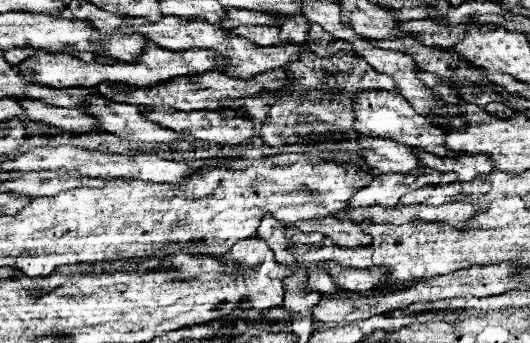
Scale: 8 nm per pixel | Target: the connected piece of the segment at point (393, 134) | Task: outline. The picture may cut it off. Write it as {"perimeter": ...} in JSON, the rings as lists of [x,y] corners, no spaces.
{"perimeter":[[[362,91],[362,93],[354,95],[352,101],[354,101],[354,111],[356,111],[354,131],[358,131],[360,135],[392,139],[392,141],[440,155],[440,157],[458,157],[460,155],[460,153],[448,151],[444,147],[444,129],[438,125],[432,125],[428,117],[418,115],[402,95],[390,93],[390,91]]]}

